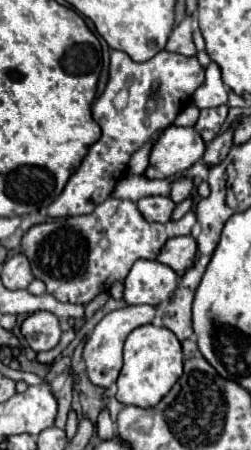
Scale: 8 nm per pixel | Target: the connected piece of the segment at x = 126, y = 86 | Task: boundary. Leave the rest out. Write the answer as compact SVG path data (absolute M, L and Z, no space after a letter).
M113 50L109 64L109 82L105 92L93 104L93 118L101 126L101 138L91 146L83 158L79 170L69 178L61 196L49 206L49 216L77 216L89 214L99 202L109 198L109 192L117 180L125 174L129 158L147 142L151 142L159 130L173 124L181 108L191 100L193 92L203 84L205 70L197 58L185 58L181 54L159 52L147 62L133 62L127 54Z

